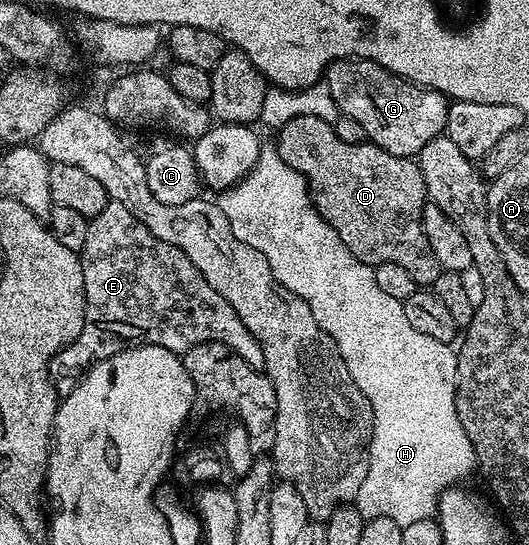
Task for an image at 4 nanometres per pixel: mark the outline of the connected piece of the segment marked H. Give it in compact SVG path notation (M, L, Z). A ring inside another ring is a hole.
M262 148L255 166L221 196L220 205L224 216L228 216L232 236L244 240L244 244L263 254L278 283L288 288L288 292L300 296L300 300L312 308L316 324L332 336L356 388L360 388L368 404L372 404L374 431L370 441L368 476L364 476L364 484L360 484L356 499L359 512L367 520L387 518L396 520L396 524L403 527L425 518L433 519L442 493L465 483L465 478L476 470L472 440L468 440L468 432L464 432L464 424L460 424L456 412L458 355L455 347L449 342L432 340L432 336L424 336L424 332L408 324L403 302L382 291L380 284L376 284L373 269L348 252L340 236L336 236L334 229L319 216L306 188L306 178L293 170L278 155L277 149Z

